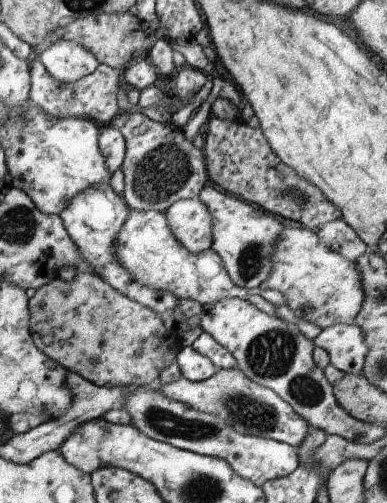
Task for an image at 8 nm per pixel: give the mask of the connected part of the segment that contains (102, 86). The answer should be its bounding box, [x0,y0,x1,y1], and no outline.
[29,56,123,127]

